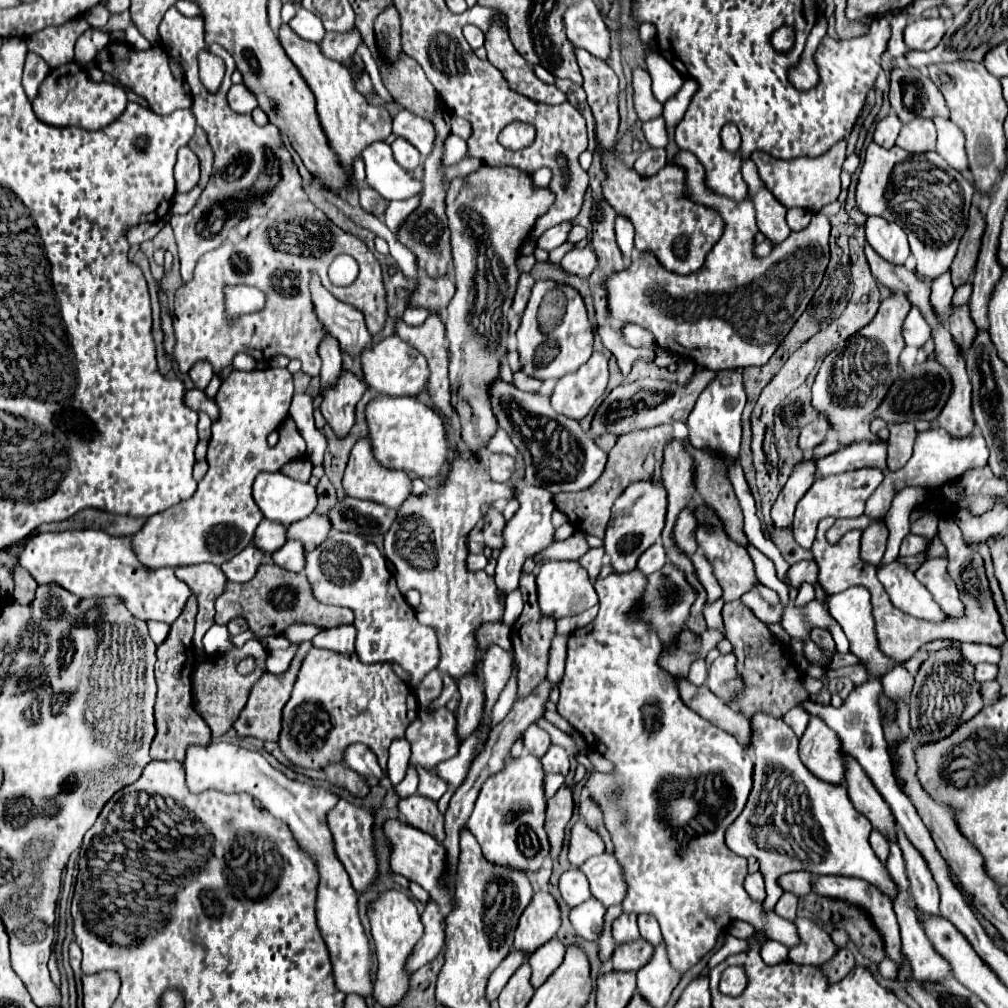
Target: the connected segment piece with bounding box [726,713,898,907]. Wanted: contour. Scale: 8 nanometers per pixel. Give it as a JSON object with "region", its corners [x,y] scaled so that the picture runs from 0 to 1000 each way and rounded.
{"region":[[[750,707],[746,717],[744,745],[748,751],[748,783],[742,791],[742,797],[734,811],[720,824],[720,838],[736,850],[750,850],[754,854],[754,864],[760,872],[760,892],[758,900],[768,900],[776,888],[776,882],[770,878],[770,872],[784,864],[802,864],[806,868],[835,868],[851,870],[873,882],[883,894],[891,890],[891,878],[883,872],[879,858],[867,848],[861,830],[865,816],[847,803],[841,793],[837,779],[825,779],[808,771],[792,751],[792,731],[788,725],[770,711]]]}

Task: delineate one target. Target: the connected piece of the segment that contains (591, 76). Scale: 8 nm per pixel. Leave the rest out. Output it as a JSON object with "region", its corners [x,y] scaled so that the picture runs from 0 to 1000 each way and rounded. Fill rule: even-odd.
{"region":[[[571,49],[571,59],[575,72],[579,76],[579,90],[583,94],[583,104],[591,116],[591,134],[599,150],[609,148],[609,136],[613,128],[613,76],[597,61],[587,57],[579,49]]]}

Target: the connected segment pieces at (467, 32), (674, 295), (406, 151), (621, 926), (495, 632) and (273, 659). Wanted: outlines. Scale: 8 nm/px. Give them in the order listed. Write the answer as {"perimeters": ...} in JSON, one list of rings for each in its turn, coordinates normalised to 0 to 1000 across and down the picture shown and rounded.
{"perimeters":[[[[462,25],[460,27],[460,37],[462,37],[462,41],[464,41],[464,45],[466,45],[468,49],[478,47],[478,43],[480,43],[480,33],[478,33],[478,29],[473,29],[470,25]]],[[[673,152],[667,160],[667,164],[673,164],[681,172],[681,195],[688,201],[694,201],[698,205],[704,205],[714,211],[718,217],[718,231],[712,237],[712,241],[706,245],[706,249],[700,253],[698,265],[685,271],[685,273],[669,273],[667,269],[659,269],[657,261],[649,257],[649,253],[637,249],[633,251],[623,267],[617,267],[605,277],[601,277],[601,297],[603,297],[603,309],[607,316],[613,316],[617,320],[633,322],[641,328],[645,328],[653,340],[653,344],[663,346],[671,352],[679,352],[687,356],[688,360],[704,366],[730,366],[740,362],[758,362],[774,338],[780,334],[780,330],[786,326],[790,316],[798,311],[800,303],[804,301],[808,289],[815,281],[817,267],[821,263],[821,233],[823,233],[823,221],[819,213],[806,215],[804,223],[796,229],[784,231],[782,237],[772,241],[768,249],[762,255],[750,255],[750,217],[744,213],[744,197],[738,197],[736,201],[724,199],[714,193],[706,193],[698,186],[698,170],[692,164],[688,154]]],[[[395,136],[389,142],[389,150],[391,150],[393,162],[397,162],[401,170],[411,170],[417,164],[417,152],[399,136]]],[[[617,906],[609,916],[607,916],[607,926],[613,936],[625,936],[635,930],[633,926],[633,916],[629,906]]],[[[480,618],[472,628],[474,628],[472,634],[474,634],[476,644],[482,644],[488,638],[496,640],[498,644],[508,642],[508,638],[506,638],[506,622],[500,620],[500,618]]],[[[292,638],[292,640],[290,640],[288,644],[284,644],[284,646],[270,646],[270,648],[266,650],[266,654],[264,654],[266,666],[270,666],[270,668],[276,668],[276,666],[278,666],[278,668],[280,668],[282,662],[288,660],[294,644],[296,644],[296,640]]]]}

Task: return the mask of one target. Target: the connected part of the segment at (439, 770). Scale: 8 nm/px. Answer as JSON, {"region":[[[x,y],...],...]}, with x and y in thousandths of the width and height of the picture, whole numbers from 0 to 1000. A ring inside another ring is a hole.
{"region":[[[468,727],[466,733],[462,733],[456,739],[456,745],[454,745],[454,749],[450,753],[442,753],[442,757],[435,757],[435,761],[429,761],[427,767],[438,771],[442,777],[446,777],[450,781],[456,781],[456,777],[464,769],[468,753],[472,751],[472,745],[470,745],[472,739],[474,739],[474,729]]]}

